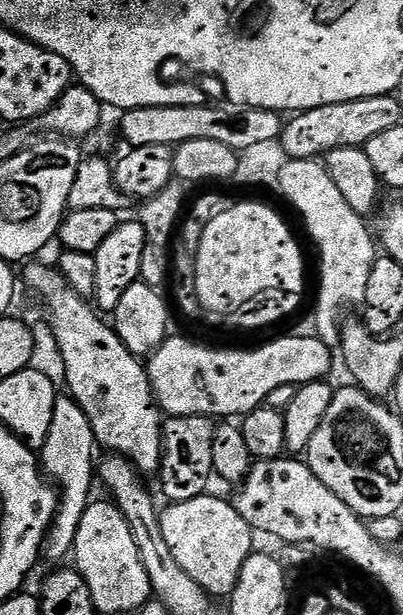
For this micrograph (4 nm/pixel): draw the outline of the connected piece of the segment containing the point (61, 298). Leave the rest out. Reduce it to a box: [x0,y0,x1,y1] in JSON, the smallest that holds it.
[26,261,164,477]

